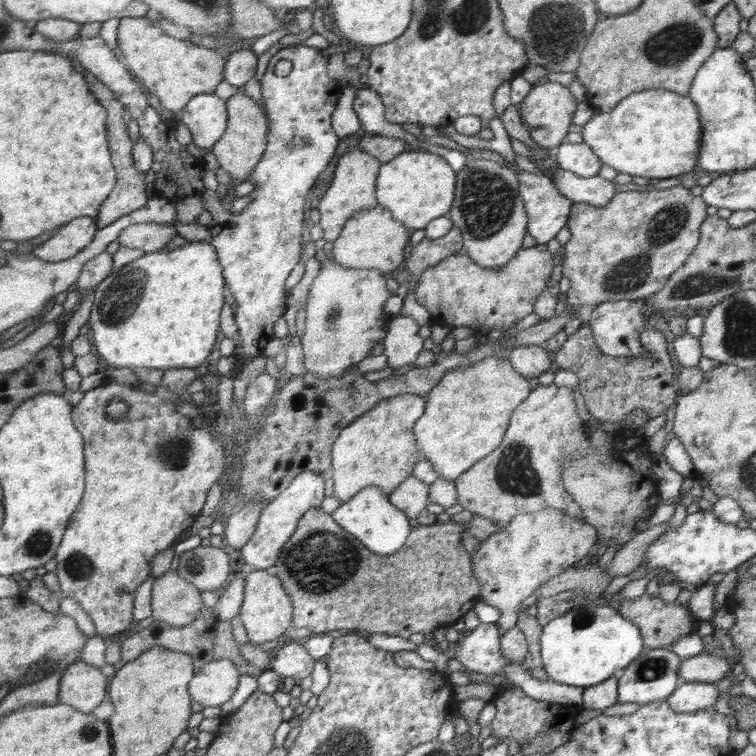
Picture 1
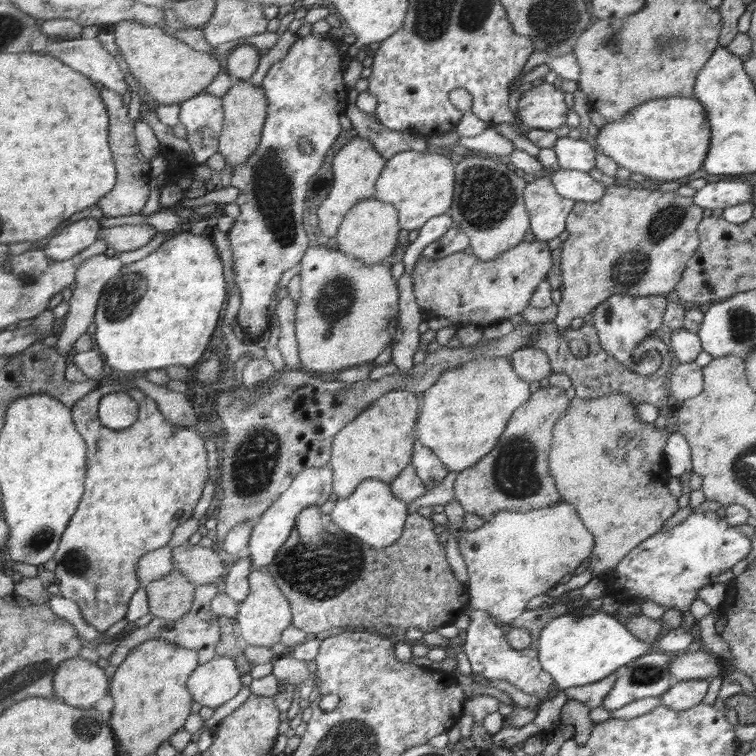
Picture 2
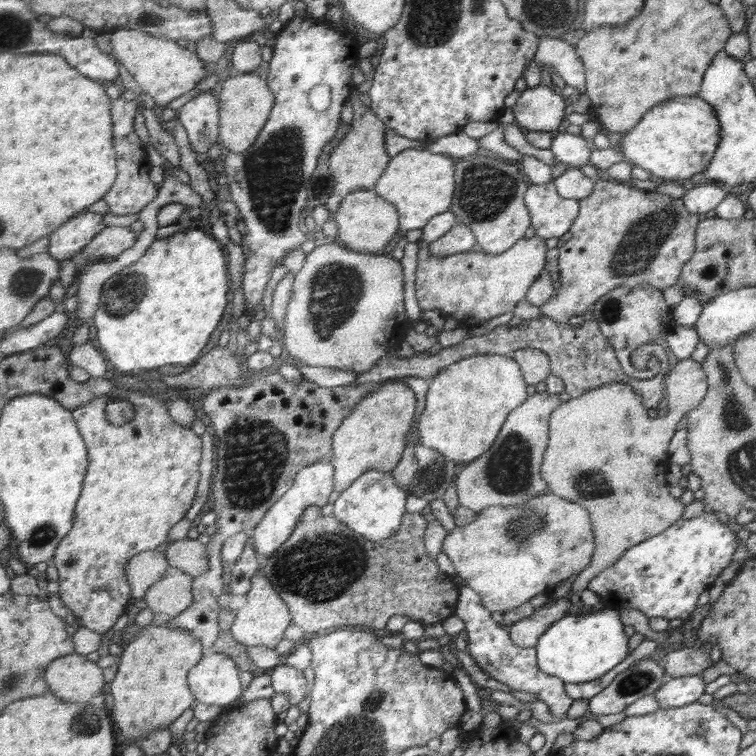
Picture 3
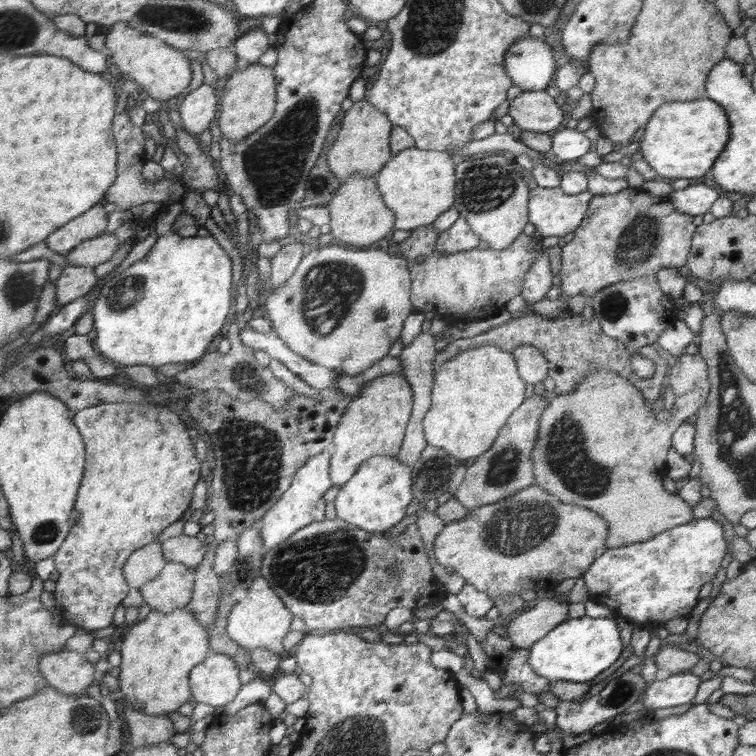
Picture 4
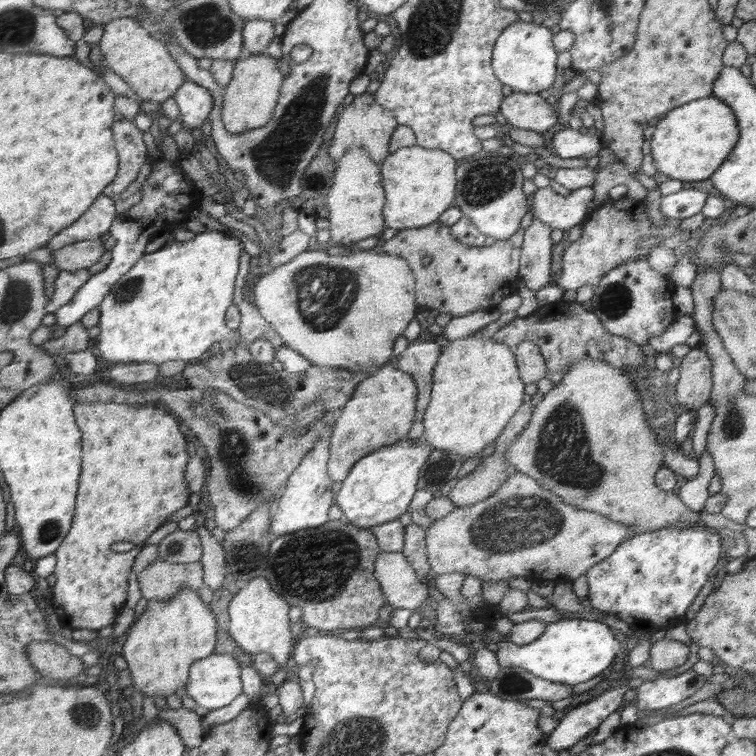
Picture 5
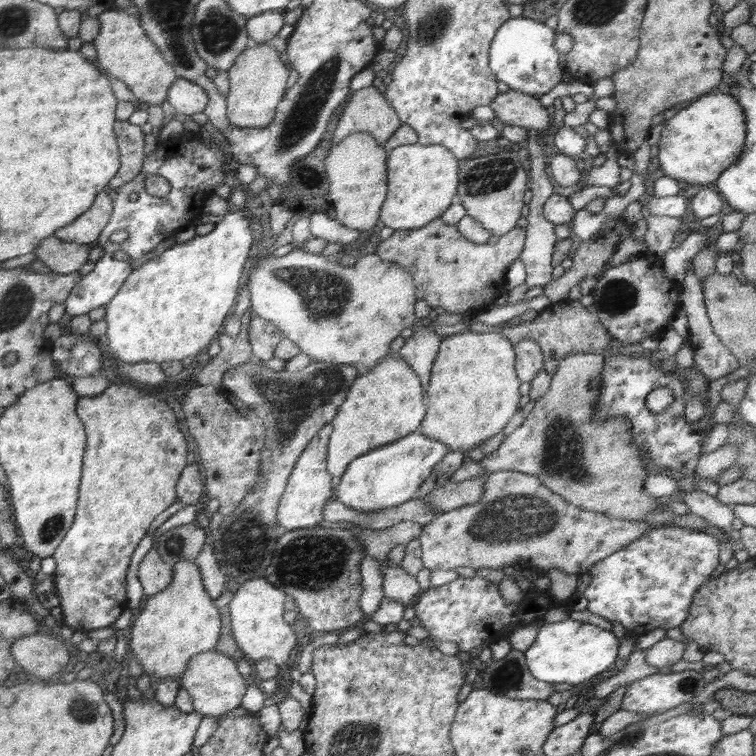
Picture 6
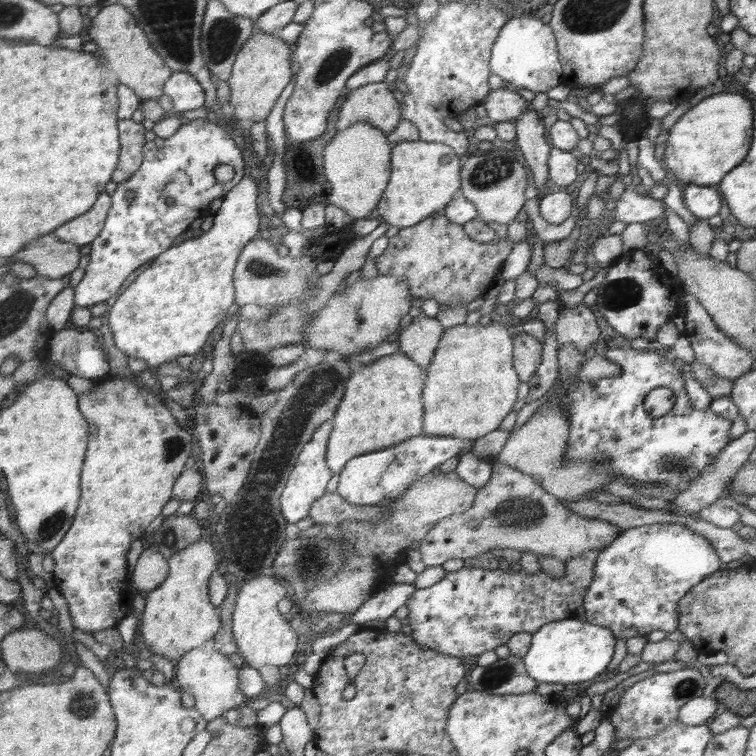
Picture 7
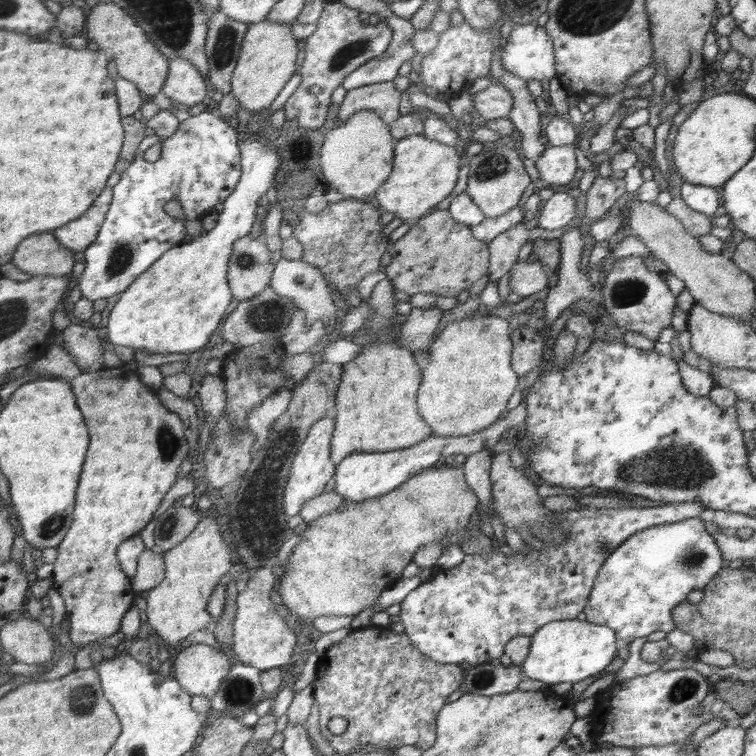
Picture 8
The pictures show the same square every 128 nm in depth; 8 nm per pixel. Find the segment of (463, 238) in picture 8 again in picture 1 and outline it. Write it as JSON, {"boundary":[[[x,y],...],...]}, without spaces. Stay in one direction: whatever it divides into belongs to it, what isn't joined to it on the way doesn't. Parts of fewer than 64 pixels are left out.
{"boundary":[[[535,245],[530,248],[523,248],[510,260],[509,264],[497,269],[491,269],[479,265],[468,255],[458,253],[449,256],[448,259],[441,260],[434,267],[426,270],[420,276],[418,288],[414,291],[416,302],[419,307],[426,308],[431,315],[430,322],[443,324],[449,328],[459,326],[469,326],[475,333],[489,334],[492,330],[504,330],[508,332],[510,328],[528,314],[534,312],[537,299],[542,295],[544,284],[550,278],[552,272],[552,256],[546,250],[546,245]]]}

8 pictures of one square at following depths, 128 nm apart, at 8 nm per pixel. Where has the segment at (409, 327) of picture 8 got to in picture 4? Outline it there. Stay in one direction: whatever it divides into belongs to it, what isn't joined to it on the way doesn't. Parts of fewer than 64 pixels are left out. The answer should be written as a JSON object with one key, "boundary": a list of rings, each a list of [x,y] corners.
{"boundary":[[[431,332],[420,333],[414,338],[414,340],[404,346],[399,356],[401,362],[401,368],[403,368],[402,374],[406,376],[406,379],[413,386],[414,390],[414,409],[412,418],[409,420],[408,429],[405,432],[404,443],[401,445],[400,454],[397,456],[397,460],[400,460],[402,464],[413,467],[416,462],[421,458],[421,453],[427,448],[425,435],[423,432],[422,422],[424,416],[428,413],[431,406],[431,389],[433,388],[433,374],[436,368],[433,366],[433,360],[437,355],[436,348],[434,347],[436,337]]]}

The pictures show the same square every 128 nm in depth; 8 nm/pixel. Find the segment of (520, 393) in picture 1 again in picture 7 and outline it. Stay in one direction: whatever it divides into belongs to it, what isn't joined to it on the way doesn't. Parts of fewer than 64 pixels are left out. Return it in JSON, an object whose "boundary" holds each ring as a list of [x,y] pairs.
{"boundary":[[[495,321],[480,325],[452,326],[445,329],[436,347],[431,363],[424,369],[426,375],[424,389],[425,420],[424,432],[428,436],[451,436],[461,439],[478,439],[496,430],[500,422],[508,416],[516,402],[518,390],[517,369],[514,368],[516,341],[511,327]]]}

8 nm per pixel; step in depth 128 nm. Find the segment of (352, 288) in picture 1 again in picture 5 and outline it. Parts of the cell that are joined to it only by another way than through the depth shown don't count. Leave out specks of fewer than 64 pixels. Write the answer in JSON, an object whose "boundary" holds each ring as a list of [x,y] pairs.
{"boundary":[[[372,244],[363,251],[350,255],[330,256],[318,248],[306,249],[285,265],[265,269],[253,286],[253,304],[259,313],[278,332],[283,342],[314,365],[342,367],[350,372],[374,369],[386,365],[392,358],[394,340],[414,320],[414,277],[407,260],[402,257],[372,250]]]}

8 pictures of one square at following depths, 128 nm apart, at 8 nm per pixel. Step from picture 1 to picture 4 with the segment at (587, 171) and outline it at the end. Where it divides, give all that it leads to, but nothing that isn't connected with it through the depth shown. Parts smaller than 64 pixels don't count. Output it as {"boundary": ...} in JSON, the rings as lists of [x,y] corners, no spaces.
{"boundary":[[[566,127],[554,134],[551,142],[551,149],[554,152],[557,162],[566,162],[566,160],[576,160],[584,156],[590,148],[590,140],[586,134],[579,132],[577,129]]]}

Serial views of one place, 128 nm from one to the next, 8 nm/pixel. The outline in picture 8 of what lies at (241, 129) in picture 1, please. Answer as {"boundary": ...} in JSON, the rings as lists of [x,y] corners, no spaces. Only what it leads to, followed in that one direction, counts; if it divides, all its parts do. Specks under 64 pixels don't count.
{"boundary":[[[264,19],[262,22],[250,24],[232,76],[231,93],[241,108],[246,108],[254,114],[256,110],[262,110],[274,102],[278,92],[296,72],[298,44],[293,36],[291,23],[275,23]]]}

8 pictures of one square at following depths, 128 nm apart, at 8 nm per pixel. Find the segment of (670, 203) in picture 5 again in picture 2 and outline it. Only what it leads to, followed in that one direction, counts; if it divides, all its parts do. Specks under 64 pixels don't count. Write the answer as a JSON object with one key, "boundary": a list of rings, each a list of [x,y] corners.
{"boundary":[[[720,180],[707,183],[704,188],[697,190],[693,196],[695,203],[702,208],[728,208],[743,202],[754,203],[754,186],[746,180]]]}

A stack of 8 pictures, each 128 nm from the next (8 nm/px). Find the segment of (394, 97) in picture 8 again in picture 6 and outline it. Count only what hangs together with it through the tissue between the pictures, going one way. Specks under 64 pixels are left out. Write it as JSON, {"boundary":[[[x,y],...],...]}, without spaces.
{"boundary":[[[369,86],[352,93],[347,100],[334,129],[332,144],[337,145],[353,132],[367,132],[382,145],[397,132],[401,123],[397,111],[383,93]]]}

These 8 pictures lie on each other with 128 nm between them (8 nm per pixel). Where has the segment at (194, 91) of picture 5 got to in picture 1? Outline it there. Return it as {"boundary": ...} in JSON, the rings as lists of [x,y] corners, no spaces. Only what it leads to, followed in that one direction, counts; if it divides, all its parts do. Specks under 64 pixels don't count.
{"boundary":[[[215,93],[195,96],[180,112],[197,146],[212,151],[228,128],[228,102]]]}

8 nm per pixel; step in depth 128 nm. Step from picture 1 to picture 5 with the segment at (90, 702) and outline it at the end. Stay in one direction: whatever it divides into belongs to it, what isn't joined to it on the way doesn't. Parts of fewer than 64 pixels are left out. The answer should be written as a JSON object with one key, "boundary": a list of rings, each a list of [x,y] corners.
{"boundary":[[[38,641],[29,648],[34,667],[46,678],[69,686],[68,679],[78,676],[84,668],[81,656],[74,656],[56,641]]]}

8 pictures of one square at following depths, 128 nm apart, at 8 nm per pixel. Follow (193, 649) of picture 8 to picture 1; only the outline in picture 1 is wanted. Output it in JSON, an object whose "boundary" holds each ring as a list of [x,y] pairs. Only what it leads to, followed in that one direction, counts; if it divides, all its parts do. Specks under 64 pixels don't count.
{"boundary":[[[229,659],[215,660],[204,670],[197,672],[190,683],[189,691],[193,700],[204,708],[222,707],[236,694],[238,678],[240,674]]]}

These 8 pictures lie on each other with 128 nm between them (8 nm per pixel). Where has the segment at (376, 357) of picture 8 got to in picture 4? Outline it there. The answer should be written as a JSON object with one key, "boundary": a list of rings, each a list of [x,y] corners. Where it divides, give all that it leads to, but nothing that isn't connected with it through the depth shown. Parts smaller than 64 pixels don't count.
{"boundary":[[[402,374],[379,376],[364,385],[340,421],[333,436],[330,476],[334,486],[344,486],[353,478],[357,468],[374,456],[397,456],[404,443],[405,432],[412,418],[412,390]]]}

